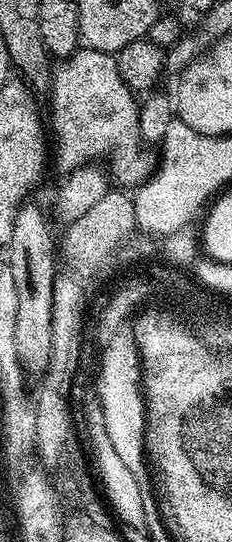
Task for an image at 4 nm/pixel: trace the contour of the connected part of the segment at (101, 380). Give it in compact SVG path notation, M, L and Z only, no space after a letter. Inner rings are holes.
M123 333L114 340L113 348L106 354L105 375L101 375L96 380L99 403L106 400L101 406L103 412L103 422L106 427L108 438L112 442L112 446L116 446L116 454L120 454L120 458L128 466L128 470L136 480L138 472L142 472L142 468L138 468L138 464L134 464L134 460L130 460L130 456L138 456L138 452L146 455L146 442L144 439L144 429L146 427L146 402L142 387L143 371L138 359L138 343L134 340L134 333Z

